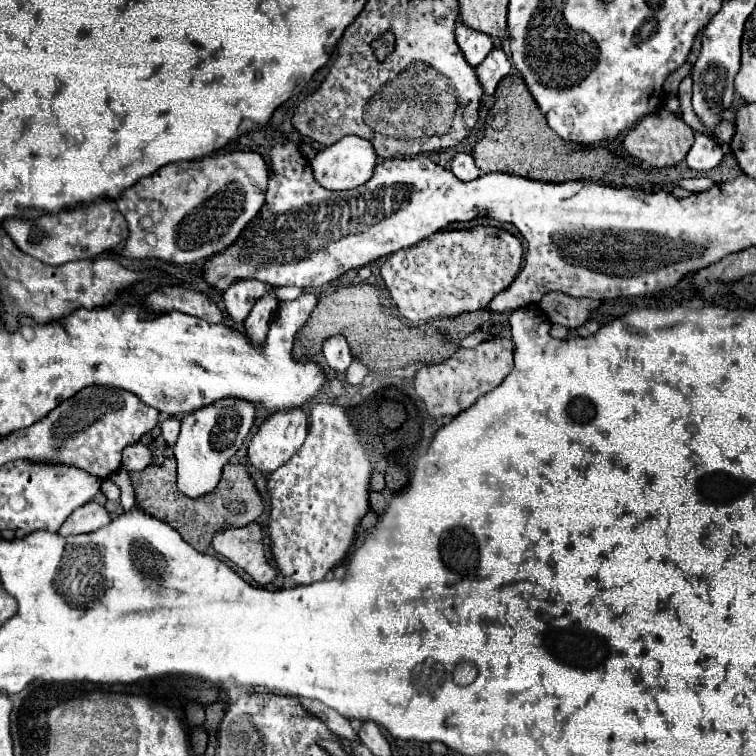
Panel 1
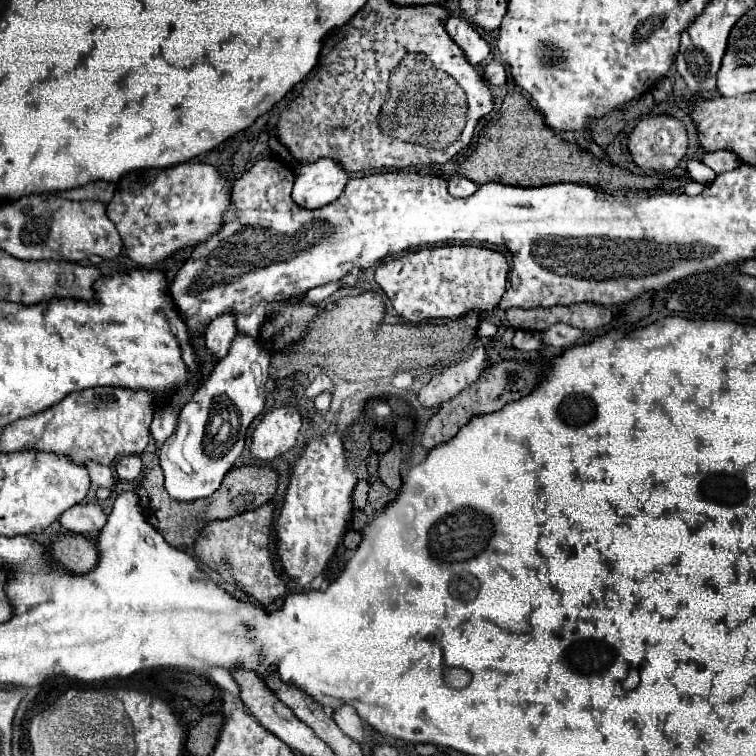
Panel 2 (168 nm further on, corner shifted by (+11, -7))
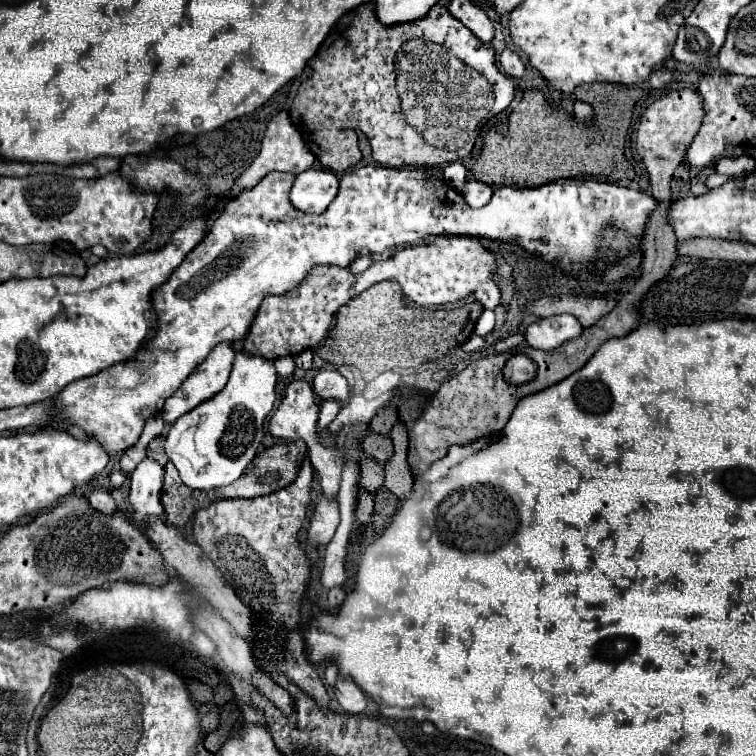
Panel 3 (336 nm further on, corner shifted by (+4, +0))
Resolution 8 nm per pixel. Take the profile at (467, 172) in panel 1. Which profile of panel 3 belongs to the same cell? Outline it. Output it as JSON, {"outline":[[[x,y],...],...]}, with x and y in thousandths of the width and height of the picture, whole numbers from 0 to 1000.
{"outline":[[[622,237],[622,239],[616,239],[616,245],[611,250],[611,261],[616,263],[616,269],[622,274],[638,274],[638,271],[643,271],[648,266],[651,247],[643,245],[643,242],[638,242],[638,239]]]}

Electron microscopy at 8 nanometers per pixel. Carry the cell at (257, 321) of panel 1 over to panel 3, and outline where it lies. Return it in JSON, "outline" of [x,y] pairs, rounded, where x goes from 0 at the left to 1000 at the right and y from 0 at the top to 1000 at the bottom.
{"outline":[[[315,464],[299,512],[228,562],[217,591],[243,642],[275,649],[299,644],[320,628],[349,578],[347,560],[365,530],[365,501],[368,496],[360,478]]]}

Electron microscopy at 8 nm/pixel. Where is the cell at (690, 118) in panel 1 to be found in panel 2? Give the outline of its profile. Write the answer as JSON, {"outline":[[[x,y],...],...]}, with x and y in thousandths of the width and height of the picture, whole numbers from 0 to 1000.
{"outline":[[[948,198],[948,201],[940,201],[940,204],[930,204],[927,214],[935,217],[948,230],[959,230],[959,228],[980,220],[980,212],[975,209],[975,204],[962,201],[962,198]]]}

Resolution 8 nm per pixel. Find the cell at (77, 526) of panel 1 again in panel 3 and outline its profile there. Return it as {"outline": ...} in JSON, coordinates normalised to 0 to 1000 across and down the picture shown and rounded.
{"outline":[[[124,649],[124,652],[119,652],[116,663],[119,663],[122,673],[127,673],[127,676],[132,676],[138,681],[148,681],[153,676],[153,665],[151,665],[148,655],[140,652],[140,649]]]}

